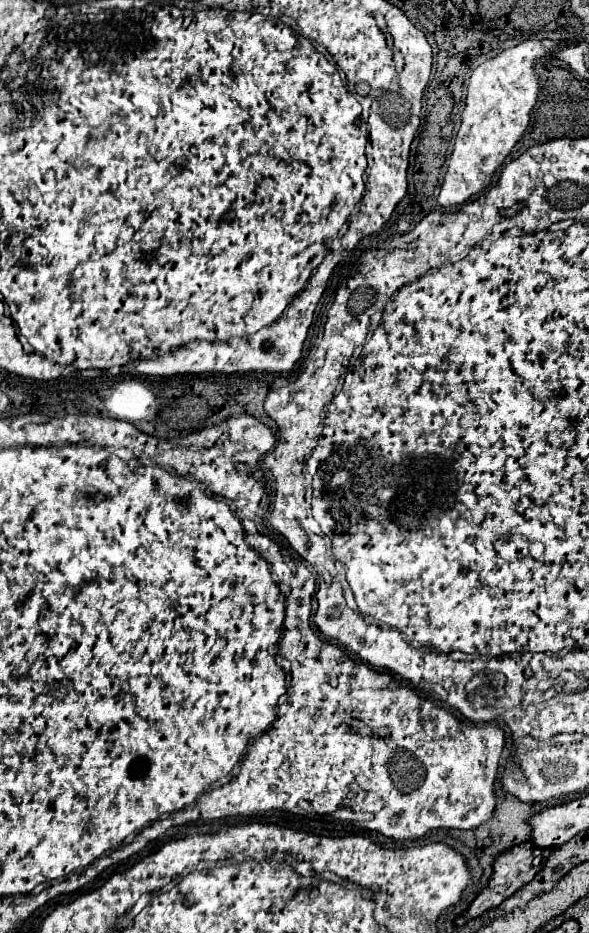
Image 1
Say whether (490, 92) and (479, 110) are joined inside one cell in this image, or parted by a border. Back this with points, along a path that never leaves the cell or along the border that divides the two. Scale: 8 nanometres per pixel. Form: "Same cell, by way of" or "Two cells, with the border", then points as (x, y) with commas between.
Same cell, by way of (484, 108)

